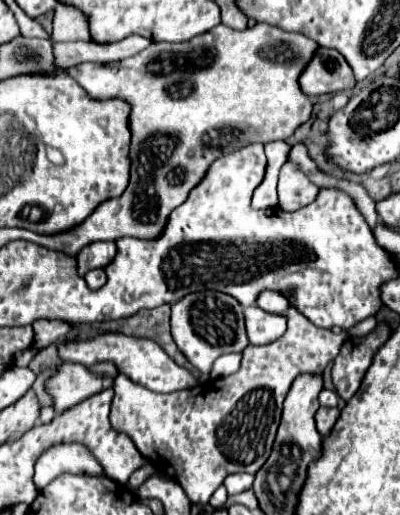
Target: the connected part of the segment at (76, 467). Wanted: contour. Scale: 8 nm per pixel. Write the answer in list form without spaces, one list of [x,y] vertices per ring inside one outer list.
[[[59,444],[57,448],[49,448],[43,452],[35,464],[35,486],[43,490],[51,480],[55,480],[61,472],[73,474],[103,474],[99,464],[81,448],[81,444]]]

